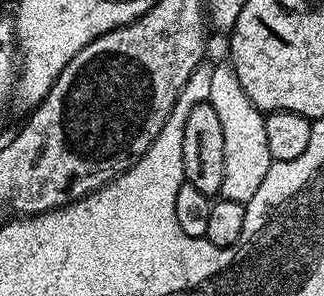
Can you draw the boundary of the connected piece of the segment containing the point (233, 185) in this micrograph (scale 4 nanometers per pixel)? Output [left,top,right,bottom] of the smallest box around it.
[206,63,274,204]

